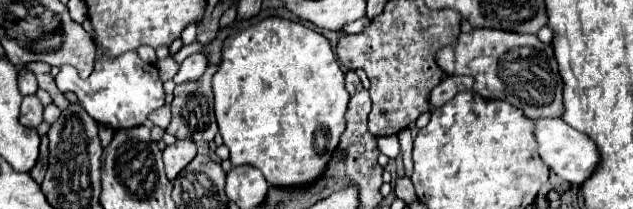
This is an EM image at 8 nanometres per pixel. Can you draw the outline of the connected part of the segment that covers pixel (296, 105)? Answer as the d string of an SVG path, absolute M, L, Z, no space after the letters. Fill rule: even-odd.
M272 16L272 18L264 18L256 24L252 24L246 30L232 32L222 44L224 44L222 46L222 60L220 60L220 66L218 66L214 80L212 80L212 92L214 92L214 112L216 112L218 128L220 128L220 134L224 138L224 144L230 150L229 159L232 166L252 164L252 166L260 168L260 172L264 174L264 178L268 180L270 186L294 186L294 184L300 186L304 182L314 182L314 178L318 178L318 174L322 174L322 170L326 168L326 162L330 160L332 150L338 146L338 138L344 130L344 112L346 112L346 106L348 106L348 100L350 100L348 90L344 86L344 72L342 72L342 68L340 68L340 64L334 56L330 40L326 36L302 26L302 24Z

